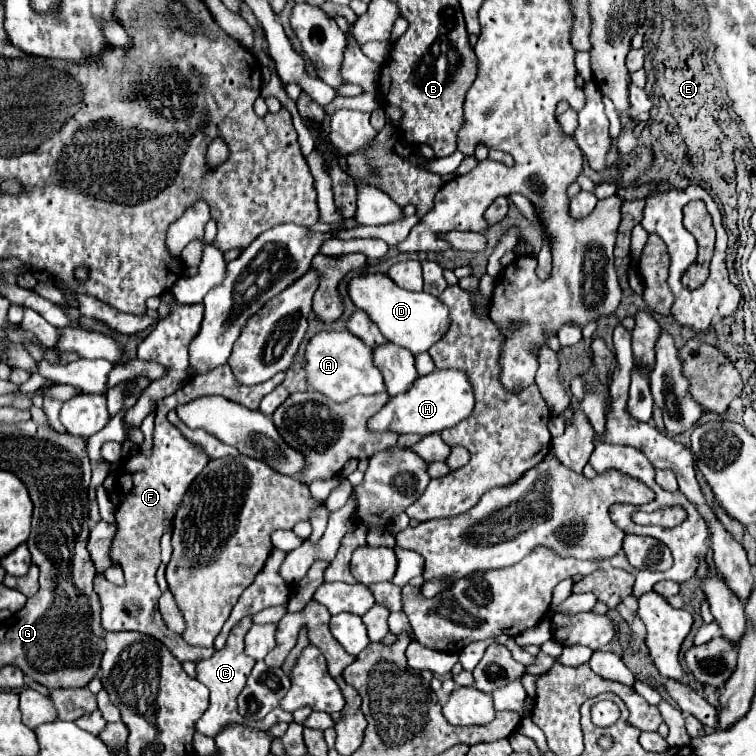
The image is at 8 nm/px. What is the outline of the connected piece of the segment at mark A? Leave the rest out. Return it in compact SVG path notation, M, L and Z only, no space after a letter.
M322 331L306 347L308 385L314 391L330 395L332 401L348 401L354 395L376 395L386 389L380 369L374 365L372 349L356 335L344 331Z

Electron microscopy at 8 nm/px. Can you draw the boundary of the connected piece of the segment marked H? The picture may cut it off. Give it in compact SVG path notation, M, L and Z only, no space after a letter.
M436 369L430 375L416 379L416 383L412 385L412 391L408 391L408 395L390 397L388 405L368 421L368 429L374 429L374 431L390 429L390 431L398 431L402 435L418 433L424 437L424 435L440 433L442 429L458 425L472 413L472 409L474 409L474 391L472 391L466 371Z

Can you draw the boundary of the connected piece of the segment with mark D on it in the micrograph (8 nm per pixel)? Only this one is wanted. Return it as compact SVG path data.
M362 275L352 279L350 297L354 305L370 315L370 319L378 325L382 335L400 347L406 347L414 355L428 351L434 343L438 343L450 327L450 311L448 307L430 293L414 293L398 287L386 275Z

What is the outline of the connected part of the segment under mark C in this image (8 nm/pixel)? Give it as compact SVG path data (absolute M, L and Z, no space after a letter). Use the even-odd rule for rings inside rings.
M250 615L244 617L244 619L240 619L240 621L232 627L224 649L216 651L210 659L204 659L204 661L196 663L196 679L210 689L210 707L206 709L206 713L204 713L204 715L198 719L198 723L196 723L196 731L202 733L202 735L214 737L214 735L216 735L222 727L226 727L228 723L248 725L255 729L270 729L272 725L276 725L276 723L280 723L280 721L286 721L288 724L292 723L292 715L284 711L281 707L273 709L264 719L255 722L242 719L240 713L236 711L236 697L238 697L240 691L244 689L246 679L248 679L248 675L250 675L250 671L252 671L252 667L254 667L254 663L256 663L252 657L248 657L248 655L244 653L244 635L248 633L250 627L252 627L252 617L250 617Z

